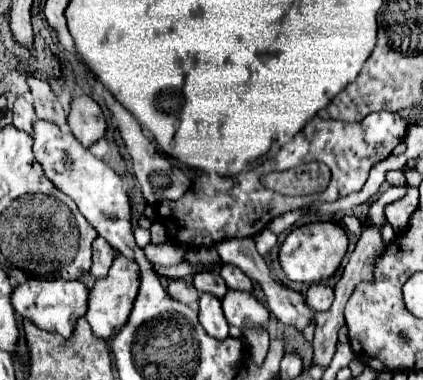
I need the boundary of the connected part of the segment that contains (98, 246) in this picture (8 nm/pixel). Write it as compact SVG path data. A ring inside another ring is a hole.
M100 236L94 240L92 250L94 250L94 254L92 254L94 264L92 264L90 274L92 274L94 278L104 278L104 274L108 274L108 270L110 270L110 266L112 266L114 250L112 250L112 246L110 246L104 238L100 238Z

